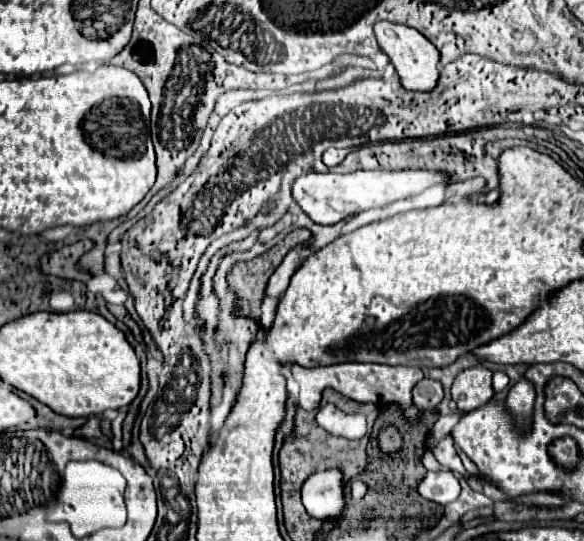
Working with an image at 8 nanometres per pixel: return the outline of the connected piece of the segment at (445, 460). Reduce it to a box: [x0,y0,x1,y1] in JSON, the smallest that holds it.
[432,434,469,478]

